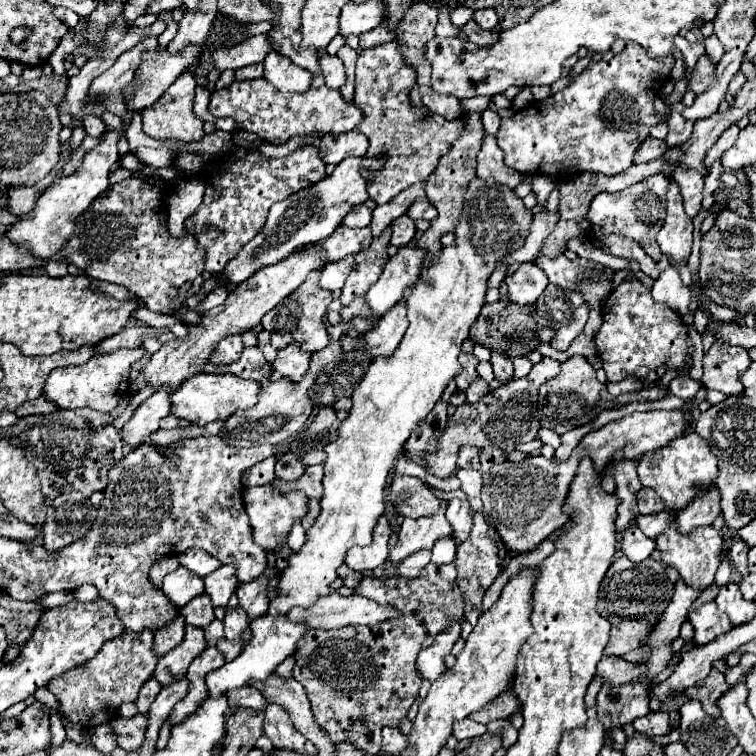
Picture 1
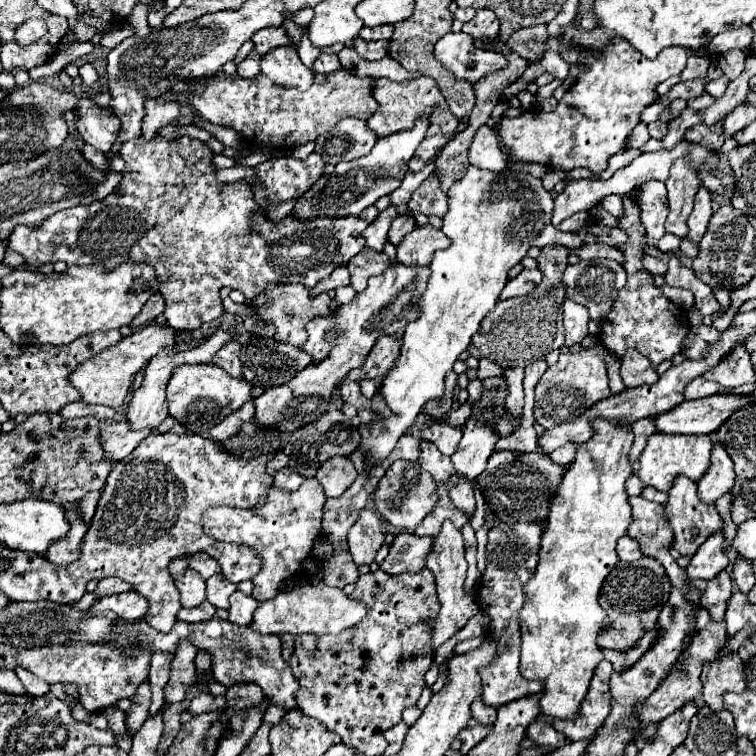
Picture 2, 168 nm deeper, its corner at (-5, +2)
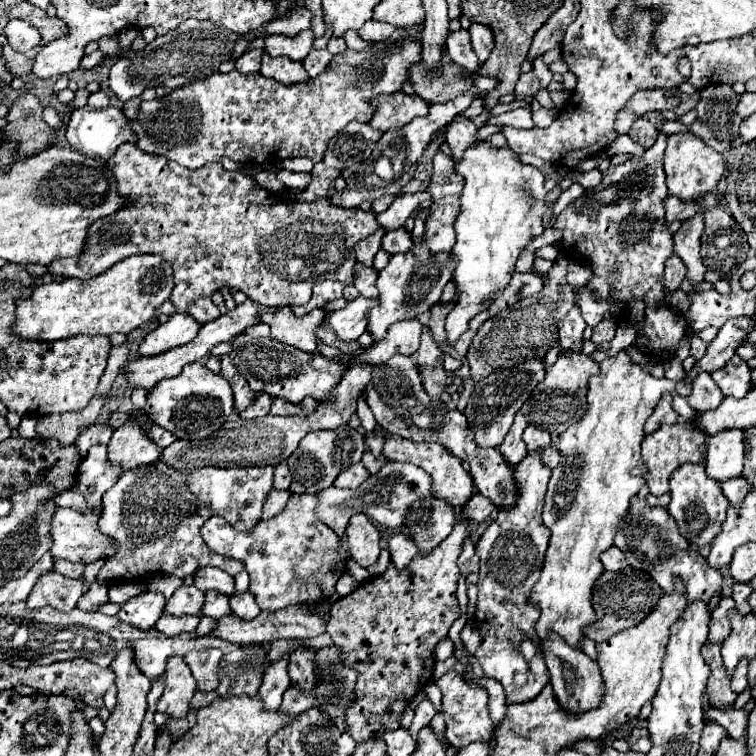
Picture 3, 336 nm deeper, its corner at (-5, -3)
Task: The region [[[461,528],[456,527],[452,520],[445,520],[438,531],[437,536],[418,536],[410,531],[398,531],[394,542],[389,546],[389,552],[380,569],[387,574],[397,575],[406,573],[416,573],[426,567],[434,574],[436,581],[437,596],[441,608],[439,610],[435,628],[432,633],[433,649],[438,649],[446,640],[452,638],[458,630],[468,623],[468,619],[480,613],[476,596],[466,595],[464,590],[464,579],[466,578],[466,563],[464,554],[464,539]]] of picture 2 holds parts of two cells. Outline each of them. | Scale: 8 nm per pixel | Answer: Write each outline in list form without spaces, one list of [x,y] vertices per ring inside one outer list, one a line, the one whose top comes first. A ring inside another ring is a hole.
[[[445,520],[438,531],[438,535],[433,536],[431,552],[426,556],[426,568],[431,571],[431,574],[434,574],[437,596],[441,605],[432,633],[433,649],[438,649],[438,646],[452,638],[458,630],[463,628],[468,623],[468,619],[480,613],[476,596],[466,595],[464,592],[464,579],[467,576],[468,564],[464,559],[465,544],[460,529],[454,525],[452,520]]]
[[[398,531],[394,542],[389,546],[389,552],[380,569],[387,574],[397,575],[416,573],[426,567],[426,556],[431,552],[433,537],[418,536],[410,531]]]

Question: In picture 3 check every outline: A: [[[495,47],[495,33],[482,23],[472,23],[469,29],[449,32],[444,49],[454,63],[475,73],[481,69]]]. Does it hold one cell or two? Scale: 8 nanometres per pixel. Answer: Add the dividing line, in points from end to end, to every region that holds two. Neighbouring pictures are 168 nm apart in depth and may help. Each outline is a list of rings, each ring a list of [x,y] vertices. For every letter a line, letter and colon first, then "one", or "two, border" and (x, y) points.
A: two, border (468, 30), (470, 44), (481, 63)

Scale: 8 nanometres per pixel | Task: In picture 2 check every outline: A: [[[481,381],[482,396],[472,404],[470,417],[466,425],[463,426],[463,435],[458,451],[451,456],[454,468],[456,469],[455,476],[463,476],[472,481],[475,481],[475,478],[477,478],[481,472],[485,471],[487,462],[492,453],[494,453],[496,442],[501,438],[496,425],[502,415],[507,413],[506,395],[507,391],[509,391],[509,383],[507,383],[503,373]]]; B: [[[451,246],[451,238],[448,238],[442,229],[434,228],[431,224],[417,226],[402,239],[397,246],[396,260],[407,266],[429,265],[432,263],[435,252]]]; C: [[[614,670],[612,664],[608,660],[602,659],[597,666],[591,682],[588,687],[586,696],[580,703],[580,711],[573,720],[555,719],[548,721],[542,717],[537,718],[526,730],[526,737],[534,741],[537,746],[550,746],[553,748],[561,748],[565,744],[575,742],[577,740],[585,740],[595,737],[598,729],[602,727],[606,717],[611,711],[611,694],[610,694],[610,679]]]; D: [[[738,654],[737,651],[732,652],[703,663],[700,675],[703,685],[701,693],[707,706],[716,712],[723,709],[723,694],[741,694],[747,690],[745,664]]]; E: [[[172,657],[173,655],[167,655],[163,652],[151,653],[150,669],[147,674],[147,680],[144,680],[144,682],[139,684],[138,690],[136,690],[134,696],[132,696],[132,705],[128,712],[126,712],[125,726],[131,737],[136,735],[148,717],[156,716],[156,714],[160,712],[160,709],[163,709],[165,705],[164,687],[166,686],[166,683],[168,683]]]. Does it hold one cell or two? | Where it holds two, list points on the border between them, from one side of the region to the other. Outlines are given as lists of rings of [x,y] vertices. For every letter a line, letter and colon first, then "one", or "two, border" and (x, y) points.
A: one
B: one
C: two, border (551, 721), (552, 725), (569, 742)
D: one
E: two, border (147, 680), (150, 689), (149, 716)

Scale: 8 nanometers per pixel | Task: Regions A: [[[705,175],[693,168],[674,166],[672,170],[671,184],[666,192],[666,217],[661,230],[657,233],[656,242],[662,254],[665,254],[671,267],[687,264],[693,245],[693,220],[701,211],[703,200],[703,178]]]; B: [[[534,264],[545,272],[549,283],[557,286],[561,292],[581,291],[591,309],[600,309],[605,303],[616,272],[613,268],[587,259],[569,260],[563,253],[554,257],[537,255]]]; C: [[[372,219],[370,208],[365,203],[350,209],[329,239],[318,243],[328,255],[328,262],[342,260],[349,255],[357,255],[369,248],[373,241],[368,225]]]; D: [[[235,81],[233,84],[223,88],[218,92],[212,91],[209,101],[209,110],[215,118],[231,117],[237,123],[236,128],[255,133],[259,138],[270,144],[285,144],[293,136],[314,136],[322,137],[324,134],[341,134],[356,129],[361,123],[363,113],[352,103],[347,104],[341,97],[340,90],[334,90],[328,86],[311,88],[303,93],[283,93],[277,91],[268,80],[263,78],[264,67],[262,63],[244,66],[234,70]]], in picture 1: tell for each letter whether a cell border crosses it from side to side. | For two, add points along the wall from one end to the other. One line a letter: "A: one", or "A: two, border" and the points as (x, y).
A: two, border (671, 180), (678, 186), (684, 211), (691, 219)
B: one
C: two, border (340, 227), (354, 228), (367, 227)
D: two, border (262, 78), (242, 81), (235, 80)

